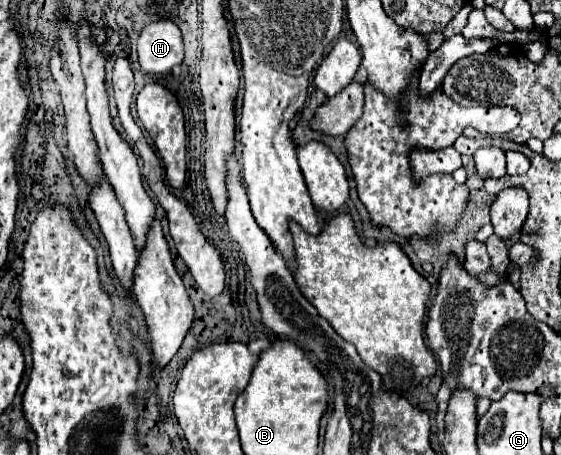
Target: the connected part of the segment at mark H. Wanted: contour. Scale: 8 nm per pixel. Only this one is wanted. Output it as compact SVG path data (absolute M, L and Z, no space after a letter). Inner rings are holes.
M156 21L142 29L138 37L138 61L146 73L170 73L184 59L182 35L176 23Z

